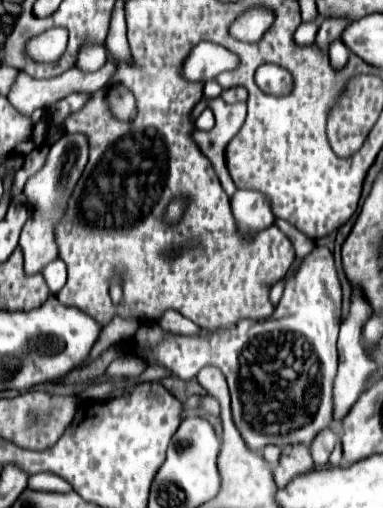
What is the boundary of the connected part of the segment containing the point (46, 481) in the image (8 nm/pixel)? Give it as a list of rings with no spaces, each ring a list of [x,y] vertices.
[[[40,472],[40,474],[30,476],[28,488],[44,490],[44,492],[72,492],[70,482],[66,482],[64,478],[52,474],[52,472]]]

